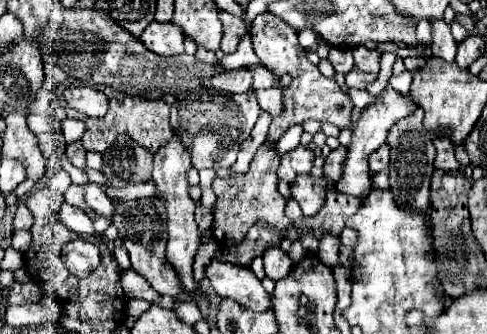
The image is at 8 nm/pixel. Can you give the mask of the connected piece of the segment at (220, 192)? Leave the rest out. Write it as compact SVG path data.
M260 146L246 174L236 174L230 178L214 178L212 188L216 194L216 204L214 204L212 234L222 248L238 246L246 238L246 232L254 222L272 224L280 230L280 234L284 234L286 228L292 226L292 222L284 216L286 200L276 190L278 164L280 164L280 154L274 148Z

